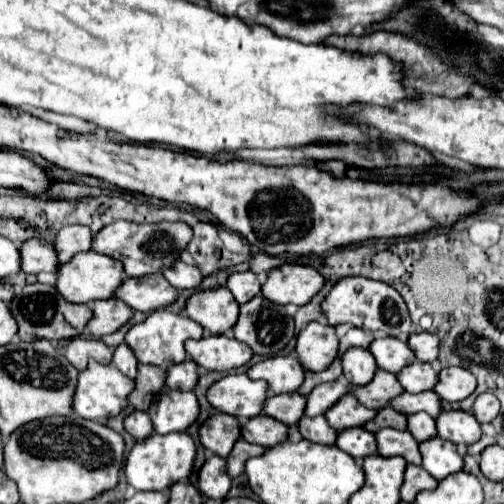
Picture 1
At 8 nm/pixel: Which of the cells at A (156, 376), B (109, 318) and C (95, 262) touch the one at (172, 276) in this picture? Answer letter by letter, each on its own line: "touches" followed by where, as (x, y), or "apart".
A: apart
B: apart
C: apart

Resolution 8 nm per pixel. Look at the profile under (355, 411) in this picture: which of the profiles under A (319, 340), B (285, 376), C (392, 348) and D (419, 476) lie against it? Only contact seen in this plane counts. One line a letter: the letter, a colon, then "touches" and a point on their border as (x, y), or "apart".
A: apart
B: apart
C: apart
D: apart

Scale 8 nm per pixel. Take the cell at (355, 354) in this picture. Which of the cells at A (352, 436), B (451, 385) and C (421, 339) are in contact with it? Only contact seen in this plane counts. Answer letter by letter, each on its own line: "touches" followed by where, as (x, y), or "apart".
A: apart
B: apart
C: apart

